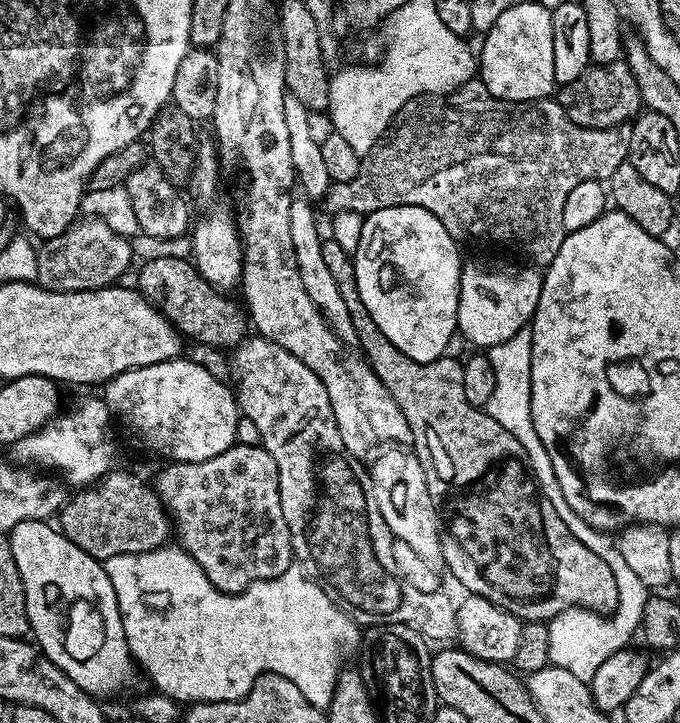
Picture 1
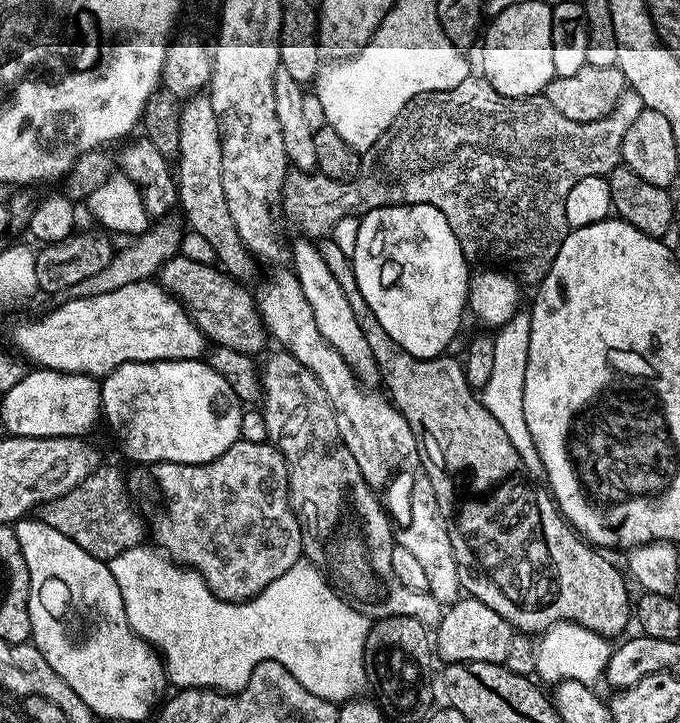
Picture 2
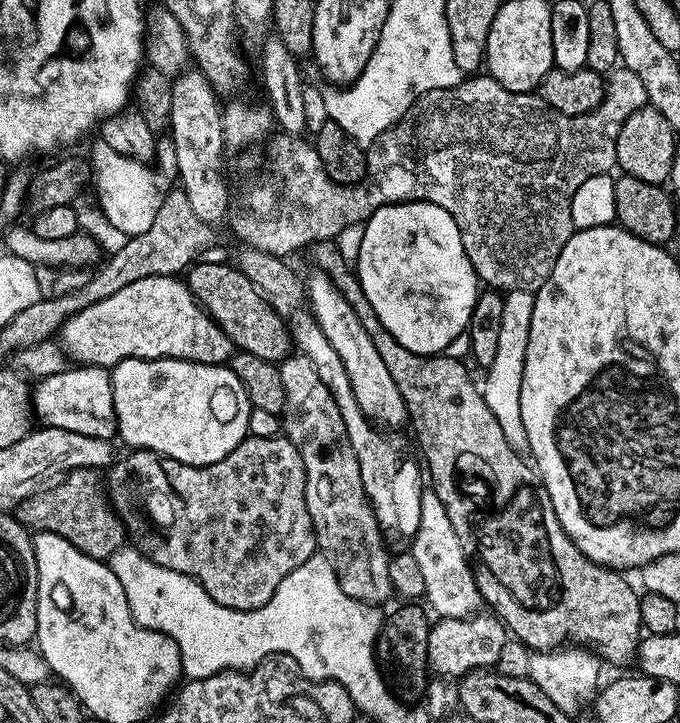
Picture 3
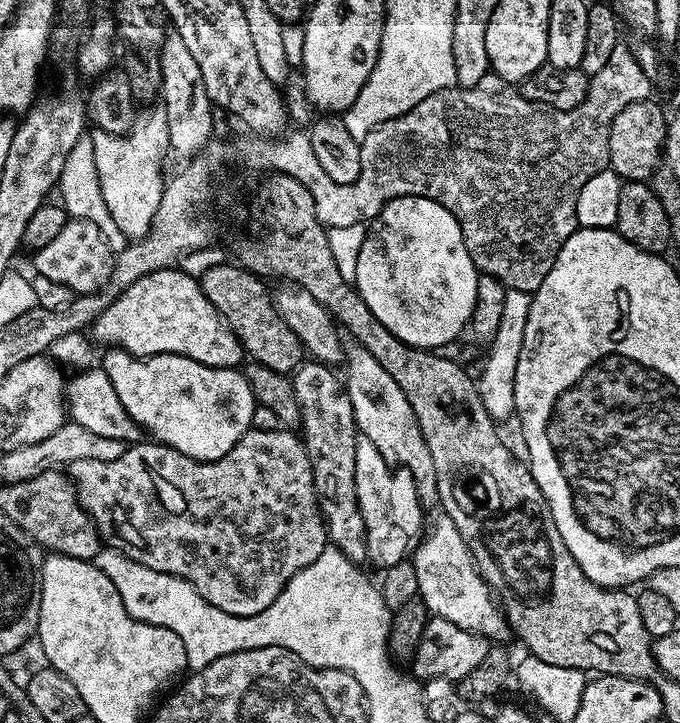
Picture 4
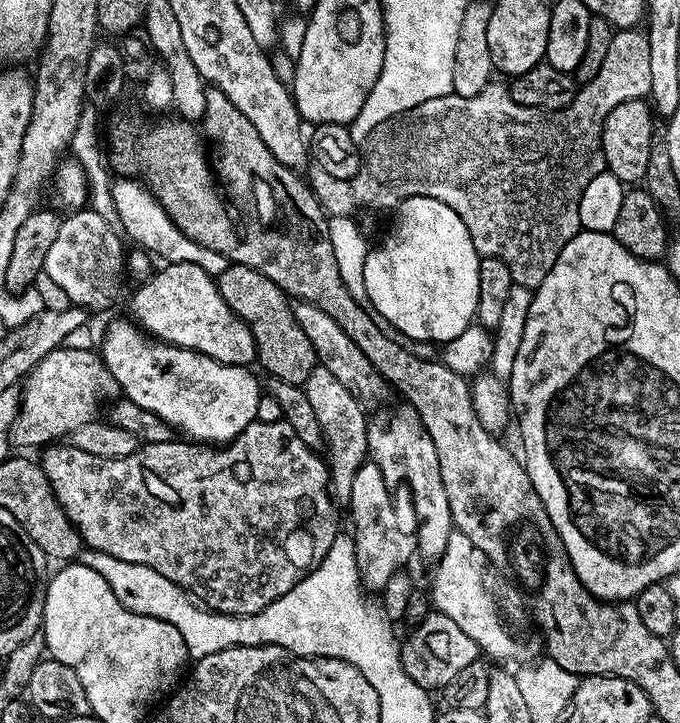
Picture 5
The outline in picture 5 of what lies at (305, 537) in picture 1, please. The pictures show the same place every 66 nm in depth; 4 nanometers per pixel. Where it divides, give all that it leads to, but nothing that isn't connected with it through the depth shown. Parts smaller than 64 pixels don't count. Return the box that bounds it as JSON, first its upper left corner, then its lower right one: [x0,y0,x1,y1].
[302,367,369,501]

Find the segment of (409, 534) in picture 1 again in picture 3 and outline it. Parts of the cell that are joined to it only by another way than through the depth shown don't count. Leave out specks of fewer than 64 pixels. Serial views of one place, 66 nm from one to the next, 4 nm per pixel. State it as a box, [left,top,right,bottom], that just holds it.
[410,488,483,619]

